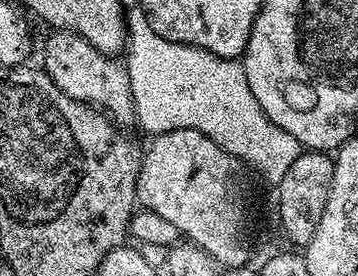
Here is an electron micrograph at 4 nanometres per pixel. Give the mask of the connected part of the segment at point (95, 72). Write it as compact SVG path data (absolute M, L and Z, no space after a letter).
M55 30L50 33L42 63L46 75L52 77L52 81L68 97L98 108L115 124L135 122L134 98L125 66L117 58L100 53L100 49L93 47L84 37L71 31Z

